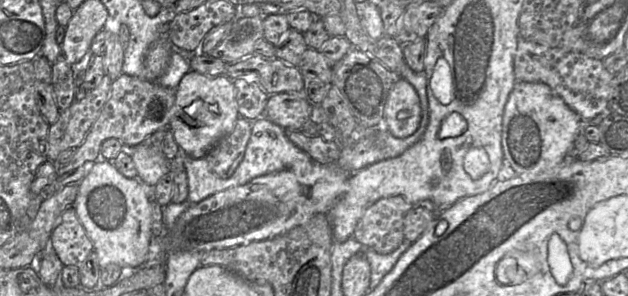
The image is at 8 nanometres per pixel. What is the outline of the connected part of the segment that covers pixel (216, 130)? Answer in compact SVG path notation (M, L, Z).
M190 70L175 89L175 103L168 129L181 152L194 158L205 158L215 144L229 135L240 117L234 82L225 75L208 76Z

